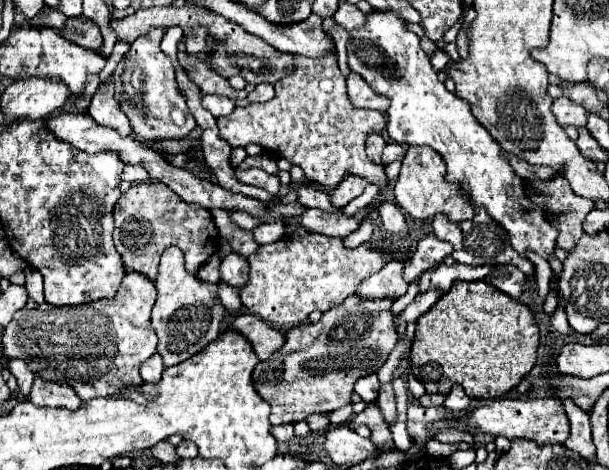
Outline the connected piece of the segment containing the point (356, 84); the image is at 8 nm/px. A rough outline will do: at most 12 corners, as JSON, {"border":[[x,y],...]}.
{"border":[[350,73],[348,95],[354,107],[390,107],[388,99],[374,93],[358,73]]}

